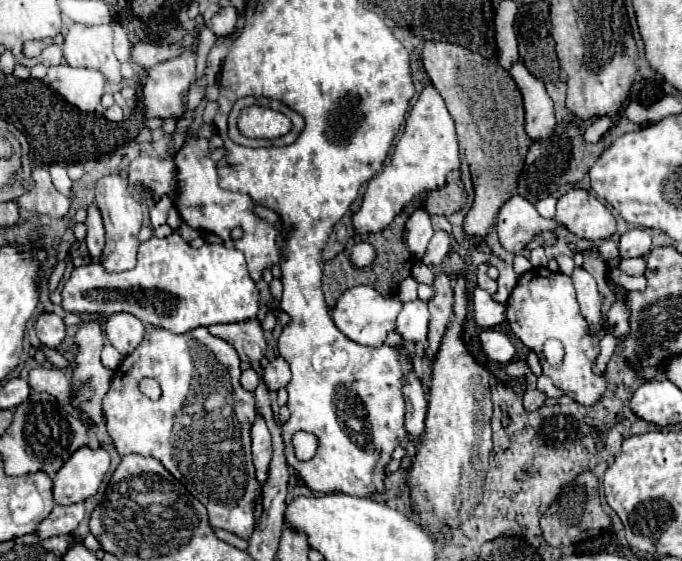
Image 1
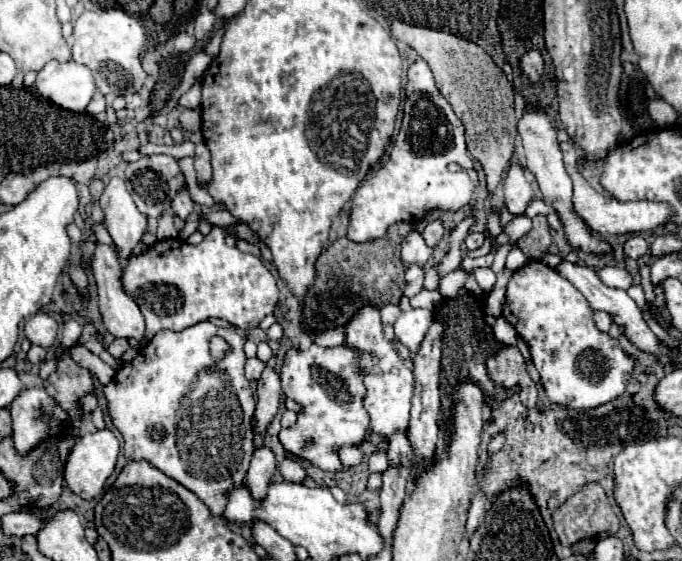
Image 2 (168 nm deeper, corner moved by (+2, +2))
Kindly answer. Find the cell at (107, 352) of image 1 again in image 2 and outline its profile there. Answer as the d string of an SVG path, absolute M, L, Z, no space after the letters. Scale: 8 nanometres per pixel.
M116 338L114 342L106 344L106 350L108 350L114 358L118 358L118 360L120 360L120 356L122 356L128 348L130 348L130 344L128 344L128 340L126 340L126 338Z

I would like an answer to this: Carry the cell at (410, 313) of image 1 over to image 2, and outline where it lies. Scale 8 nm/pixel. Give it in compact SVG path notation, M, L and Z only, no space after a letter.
M414 308L410 312L402 312L402 316L394 324L394 334L400 344L404 344L412 354L418 352L430 324L434 322L430 310Z

